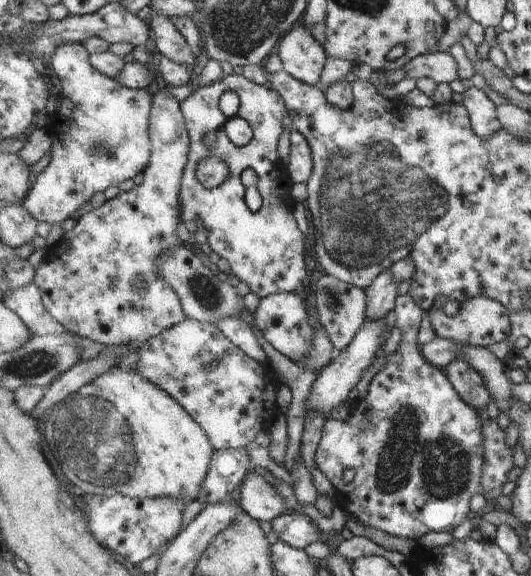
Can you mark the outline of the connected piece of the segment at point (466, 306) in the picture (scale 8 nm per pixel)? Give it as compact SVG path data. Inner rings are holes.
M478 295L458 303L458 309L453 316L447 316L442 309L427 310L429 322L435 336L443 339L453 340L456 344L474 345L487 347L493 342L505 340L510 332L509 312L495 300Z

